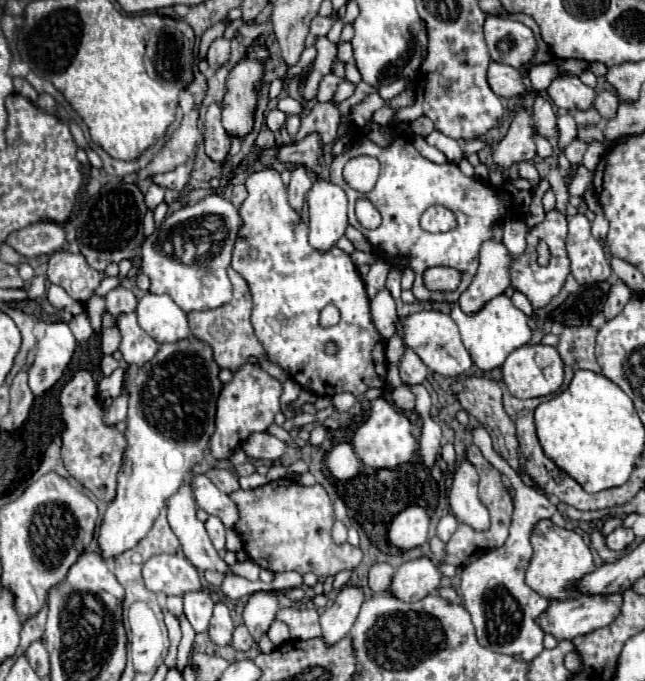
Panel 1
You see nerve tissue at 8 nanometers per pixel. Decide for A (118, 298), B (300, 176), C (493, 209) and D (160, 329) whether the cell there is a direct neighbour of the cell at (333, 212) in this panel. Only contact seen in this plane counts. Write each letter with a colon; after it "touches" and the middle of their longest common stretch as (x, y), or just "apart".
A: apart
B: touches (306, 192)
C: touches (346, 197)
D: apart

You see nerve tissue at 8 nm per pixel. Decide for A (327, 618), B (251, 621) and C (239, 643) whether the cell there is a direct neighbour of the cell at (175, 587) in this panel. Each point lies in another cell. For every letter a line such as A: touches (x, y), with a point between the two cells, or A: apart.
A: apart
B: apart
C: apart

